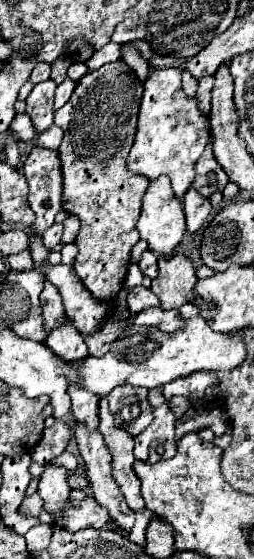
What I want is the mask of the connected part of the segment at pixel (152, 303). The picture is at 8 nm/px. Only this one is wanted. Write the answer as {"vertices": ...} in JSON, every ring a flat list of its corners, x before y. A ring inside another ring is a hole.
{"vertices":[[137,285,137,287,133,287,129,291,127,305,129,305,129,311,133,315,137,315,137,313,141,313,147,307,159,307,159,299,157,299,157,295,151,289,145,289,143,285]]}

